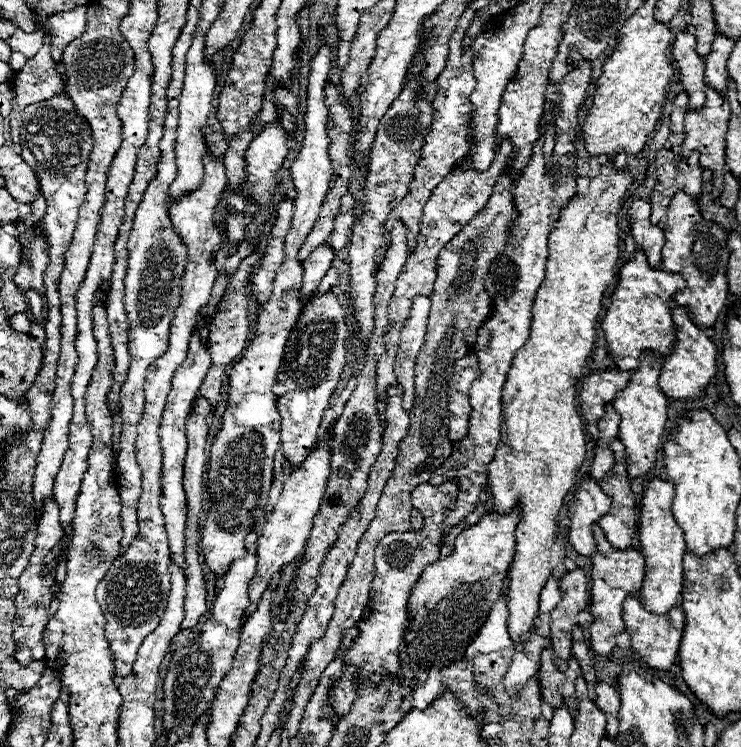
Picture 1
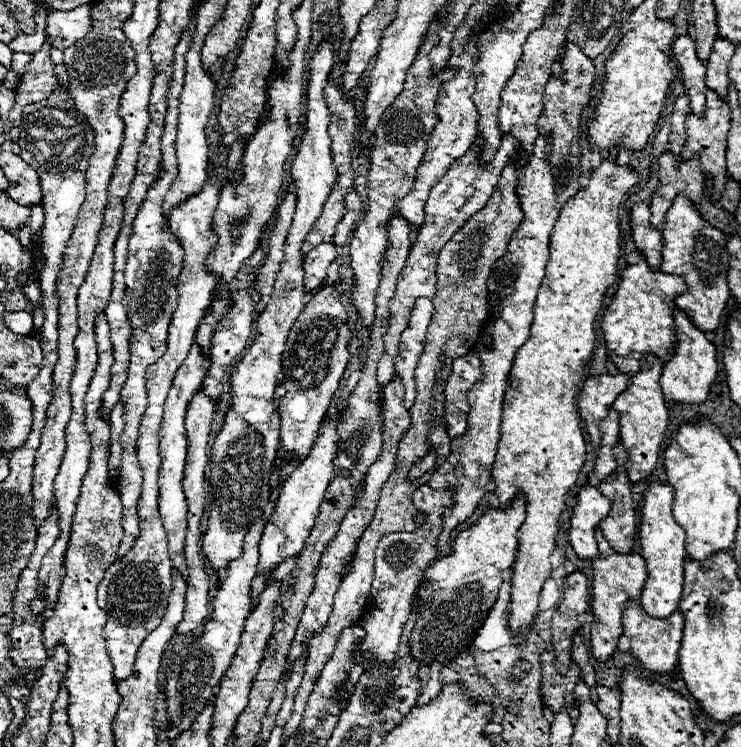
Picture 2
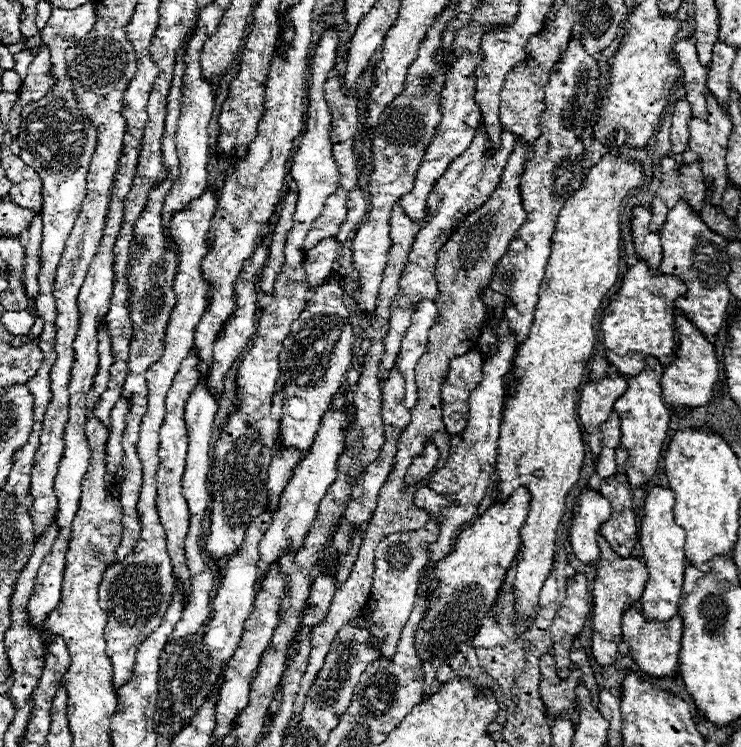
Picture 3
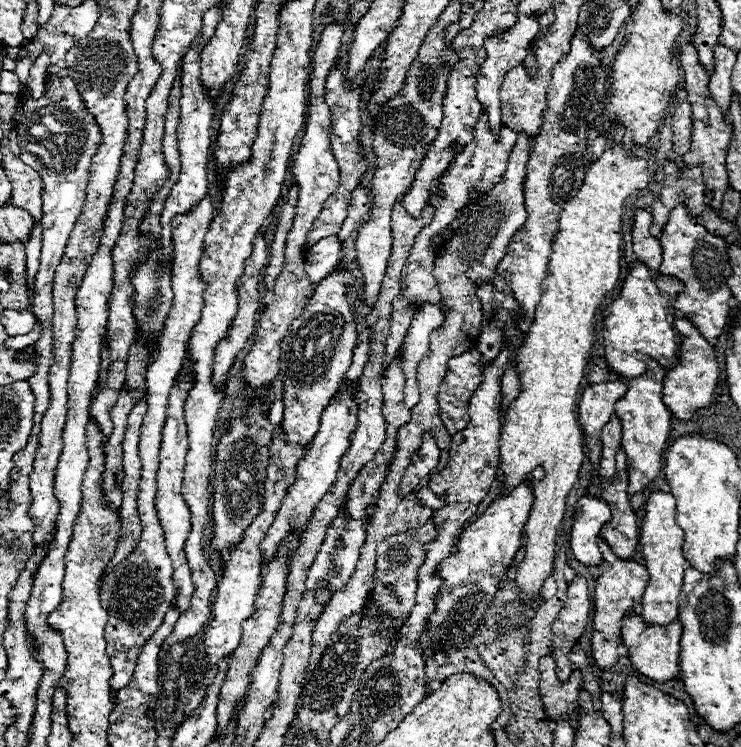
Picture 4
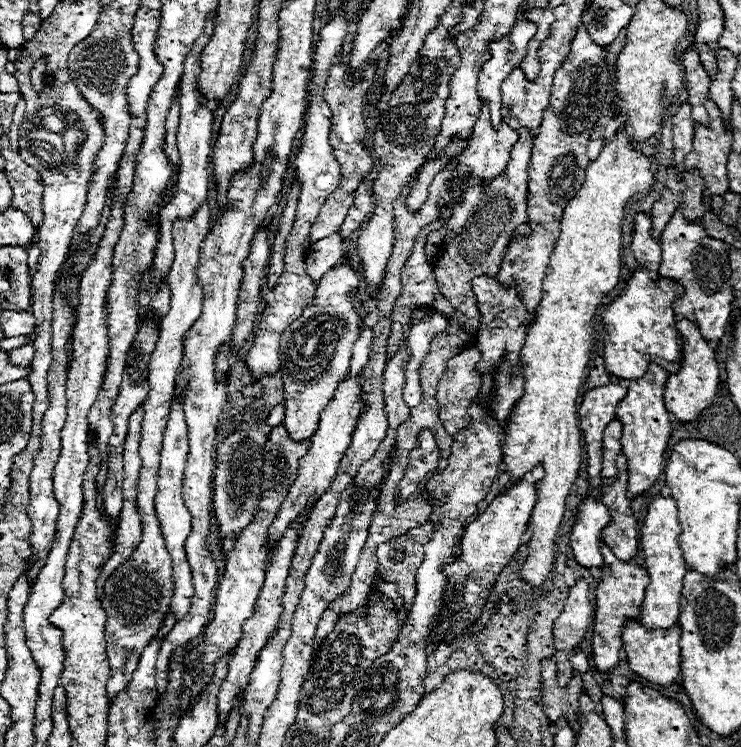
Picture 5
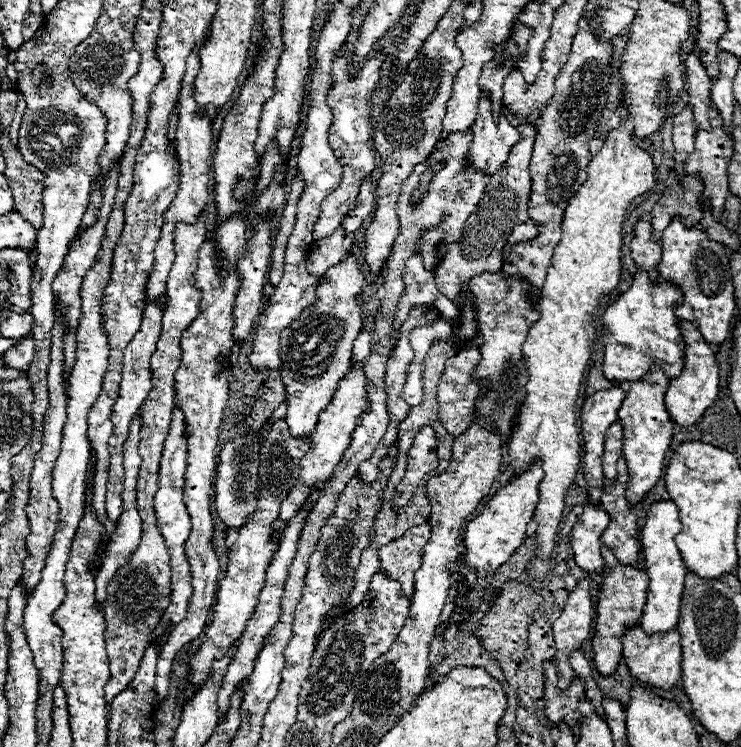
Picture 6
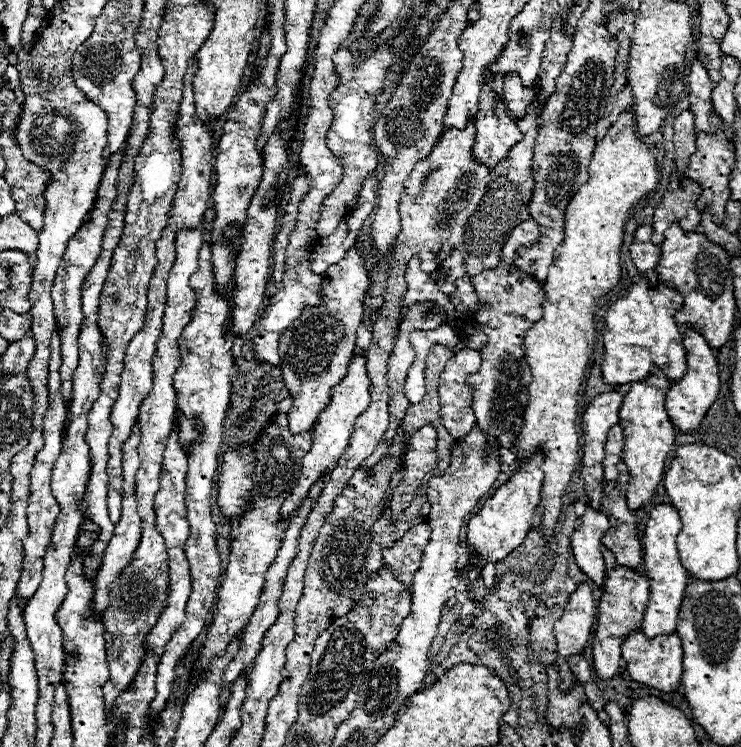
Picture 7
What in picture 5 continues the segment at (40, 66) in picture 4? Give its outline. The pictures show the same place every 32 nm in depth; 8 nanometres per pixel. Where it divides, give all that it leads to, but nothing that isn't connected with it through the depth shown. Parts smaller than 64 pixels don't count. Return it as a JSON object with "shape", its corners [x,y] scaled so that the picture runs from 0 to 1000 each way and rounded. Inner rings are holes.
{"shape":[[[54,80],[54,83],[49,83],[49,88],[46,88],[43,96],[40,96],[40,102],[43,102],[43,115],[46,115],[49,123],[57,120],[57,110],[59,110],[59,88],[62,88],[62,83]]]}

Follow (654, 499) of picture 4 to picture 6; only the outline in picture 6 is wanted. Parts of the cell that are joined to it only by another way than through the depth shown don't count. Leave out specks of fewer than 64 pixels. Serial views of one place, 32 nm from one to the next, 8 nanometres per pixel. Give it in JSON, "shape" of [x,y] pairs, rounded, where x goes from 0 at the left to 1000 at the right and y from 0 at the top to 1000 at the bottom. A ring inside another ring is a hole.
{"shape":[[[907,669],[901,672],[883,672],[874,683],[874,693],[864,718],[866,726],[866,742],[869,742],[869,763],[877,774],[874,784],[874,806],[869,811],[869,825],[864,830],[864,838],[872,849],[883,846],[904,846],[915,835],[918,822],[918,803],[923,793],[923,774],[928,768],[920,744],[912,731],[912,718],[918,715],[918,693],[915,680]]]}

